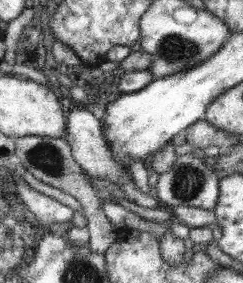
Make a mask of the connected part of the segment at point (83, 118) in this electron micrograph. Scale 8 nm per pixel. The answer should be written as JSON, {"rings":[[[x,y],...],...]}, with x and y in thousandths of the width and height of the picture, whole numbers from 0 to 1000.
{"rings":[[[292,378],[284,413],[276,413],[276,466],[267,466],[263,498],[288,516],[309,569],[325,576],[342,604],[366,622],[395,629],[449,629],[461,643],[490,650],[519,682],[519,703],[601,731],[605,739],[683,739],[691,735],[671,714],[658,714],[634,686],[597,689],[572,678],[539,618],[519,611],[519,597],[465,558],[457,516],[432,495],[432,449],[416,428],[358,385],[342,378]]]}

